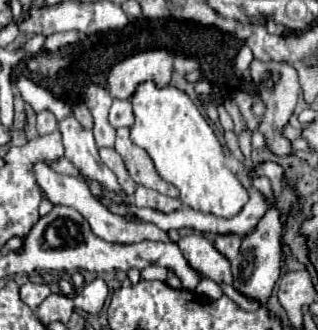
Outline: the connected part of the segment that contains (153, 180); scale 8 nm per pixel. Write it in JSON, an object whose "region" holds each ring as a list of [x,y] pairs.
{"region":[[[119,128],[117,130],[115,152],[123,158],[125,168],[129,172],[129,176],[135,180],[135,184],[141,184],[145,188],[153,188],[153,190],[157,190],[165,196],[171,196],[171,198],[179,198],[177,188],[159,178],[149,154],[129,140],[129,128]]]}

